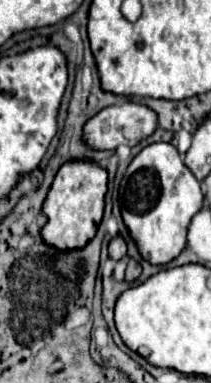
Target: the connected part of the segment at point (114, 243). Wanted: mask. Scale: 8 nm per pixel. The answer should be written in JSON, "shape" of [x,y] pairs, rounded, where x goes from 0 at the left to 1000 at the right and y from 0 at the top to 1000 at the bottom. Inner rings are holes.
{"shape":[[[536,621],[526,632],[517,632],[517,668],[536,674],[536,679],[573,679],[583,668],[602,663],[602,637],[592,637],[592,627],[583,621]]]}

